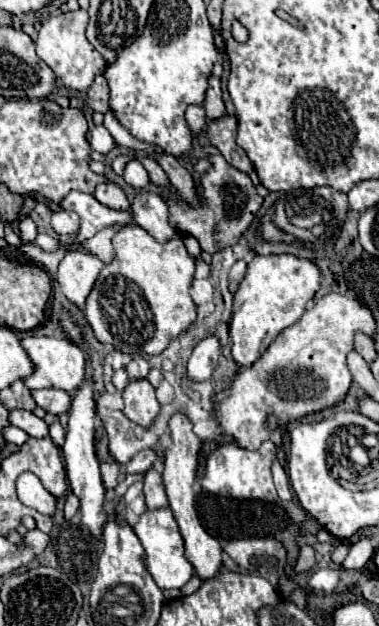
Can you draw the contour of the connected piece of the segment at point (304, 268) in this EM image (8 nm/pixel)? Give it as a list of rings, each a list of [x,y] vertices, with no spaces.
[[[256,255],[248,263],[246,277],[234,293],[234,315],[230,321],[232,357],[236,365],[252,365],[286,327],[296,323],[306,303],[322,285],[322,271],[310,259],[296,255]]]

